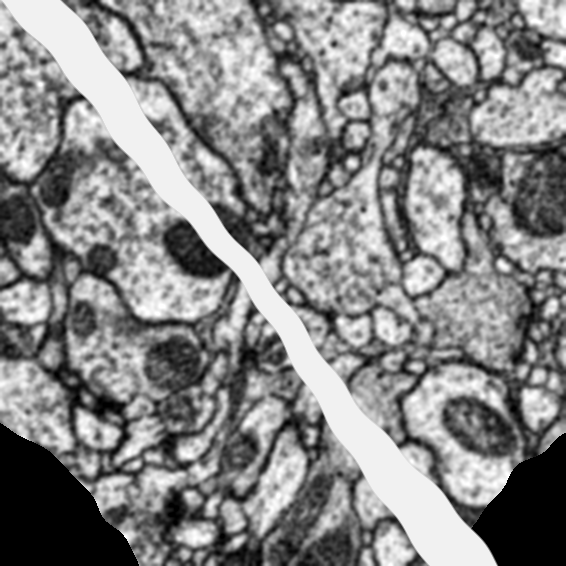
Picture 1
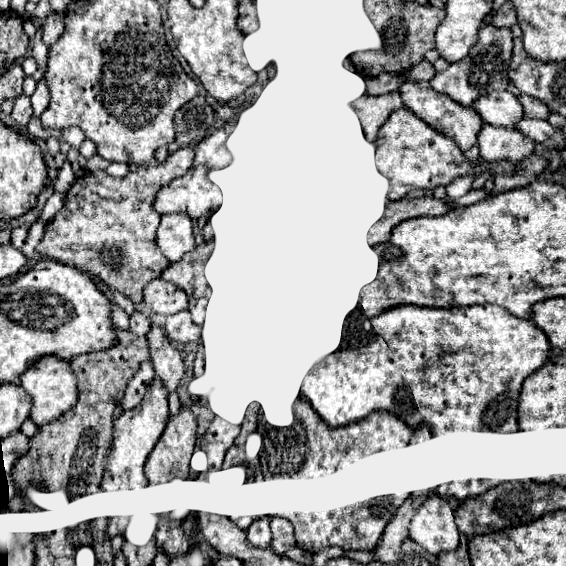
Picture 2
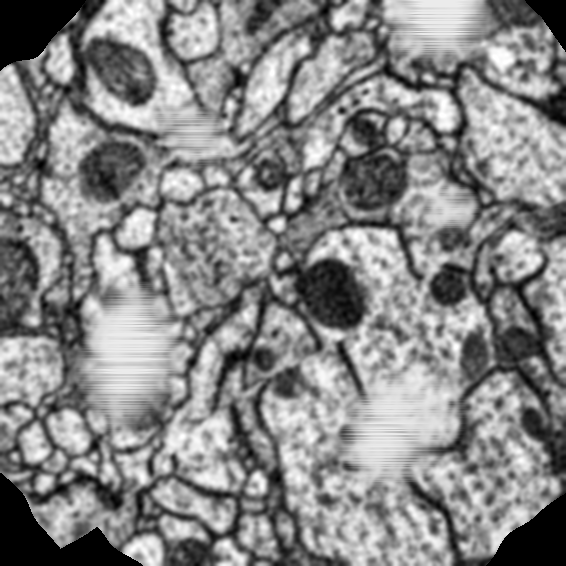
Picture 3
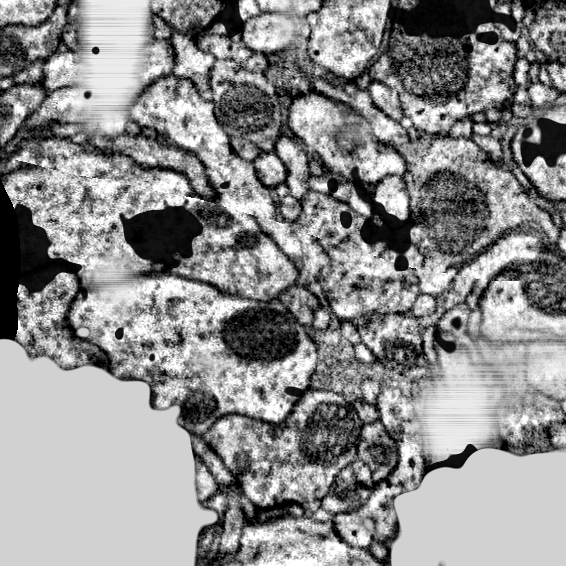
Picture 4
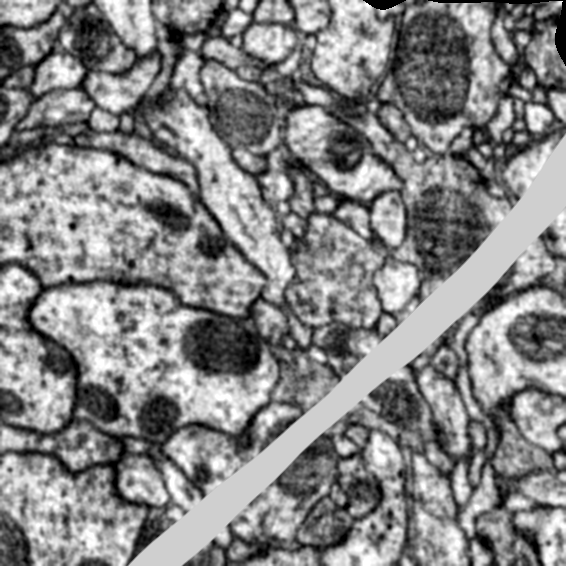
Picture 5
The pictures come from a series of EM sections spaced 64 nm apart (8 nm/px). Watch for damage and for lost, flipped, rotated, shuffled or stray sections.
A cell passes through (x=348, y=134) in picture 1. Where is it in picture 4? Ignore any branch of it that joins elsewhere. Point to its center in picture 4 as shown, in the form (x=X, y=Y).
(x=270, y=167)

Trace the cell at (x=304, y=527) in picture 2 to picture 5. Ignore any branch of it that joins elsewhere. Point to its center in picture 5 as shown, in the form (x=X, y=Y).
(x=266, y=499)

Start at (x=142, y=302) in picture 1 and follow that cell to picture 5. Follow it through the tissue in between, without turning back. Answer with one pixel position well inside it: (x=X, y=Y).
(x=146, y=365)

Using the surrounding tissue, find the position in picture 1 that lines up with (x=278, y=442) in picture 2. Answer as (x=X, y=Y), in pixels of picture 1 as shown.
(x=176, y=365)

